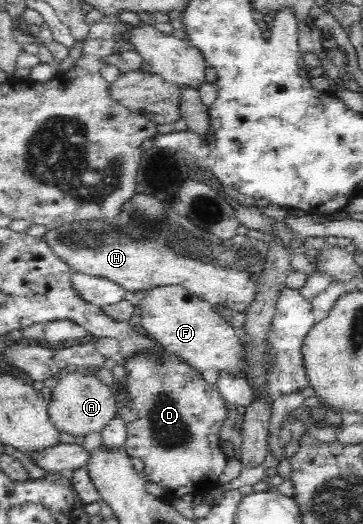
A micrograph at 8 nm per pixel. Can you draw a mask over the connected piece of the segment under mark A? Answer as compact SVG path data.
M72 368L65 377L61 377L52 389L52 397L47 404L50 419L60 433L73 436L88 435L102 431L119 412L118 399L114 388L106 385L102 379L92 376L83 370Z

